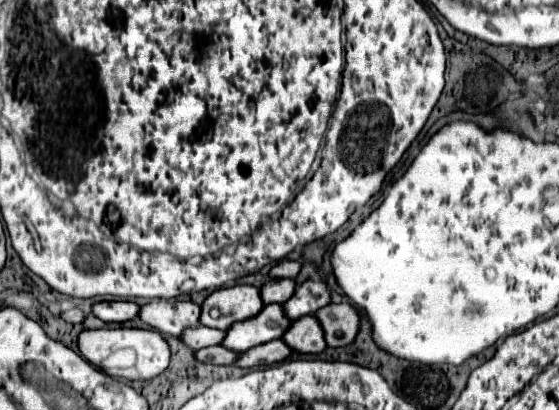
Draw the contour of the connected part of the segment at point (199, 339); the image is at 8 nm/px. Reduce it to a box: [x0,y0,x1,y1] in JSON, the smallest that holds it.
[180,325,224,351]

